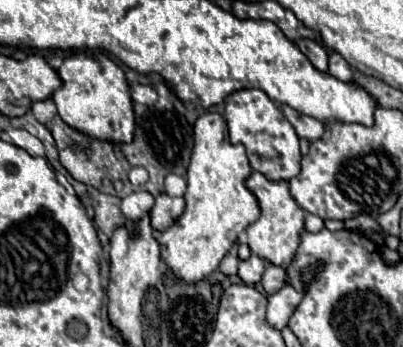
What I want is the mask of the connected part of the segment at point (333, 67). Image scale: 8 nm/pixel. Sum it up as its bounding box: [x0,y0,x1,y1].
[329,52,353,82]

